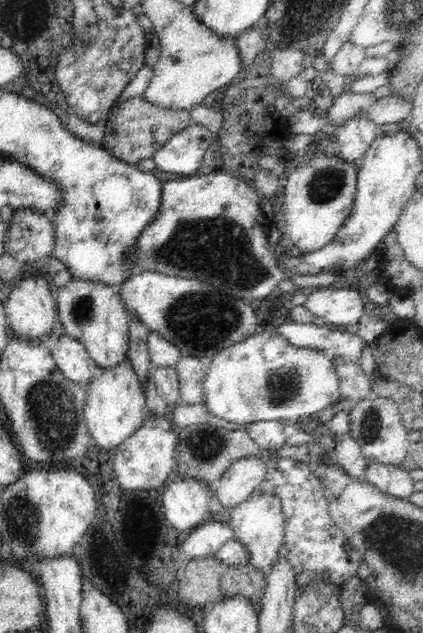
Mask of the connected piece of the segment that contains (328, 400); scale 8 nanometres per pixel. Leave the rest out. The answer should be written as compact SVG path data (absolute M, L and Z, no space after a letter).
M275 329L255 333L219 353L206 365L204 404L219 419L234 424L300 420L341 399L340 379L331 355L295 347Z

